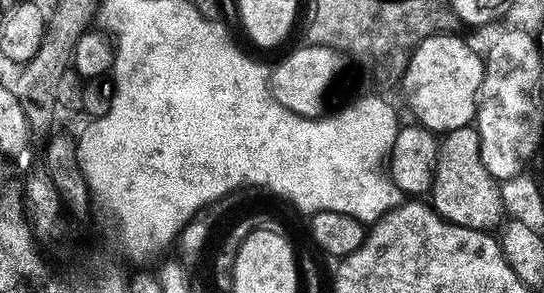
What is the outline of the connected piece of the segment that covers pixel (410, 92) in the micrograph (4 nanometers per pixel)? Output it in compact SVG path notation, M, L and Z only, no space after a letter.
M457 34L432 36L411 54L409 65L401 78L405 100L413 111L412 119L434 134L468 128L477 115L477 95L483 82L485 62L482 53L464 44Z

